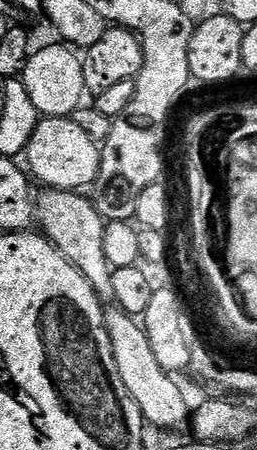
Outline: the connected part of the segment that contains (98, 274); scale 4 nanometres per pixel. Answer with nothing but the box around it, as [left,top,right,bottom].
[36,188,114,302]

